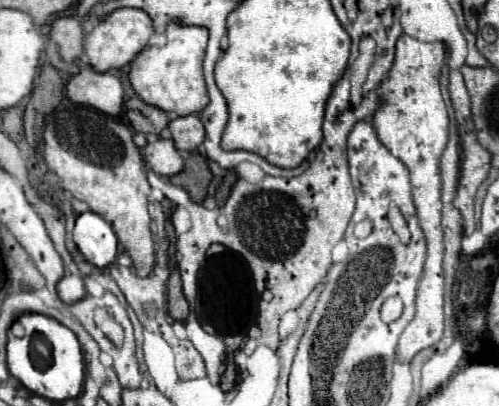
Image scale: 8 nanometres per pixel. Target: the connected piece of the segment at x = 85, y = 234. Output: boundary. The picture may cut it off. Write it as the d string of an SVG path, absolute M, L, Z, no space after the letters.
M82 212L76 218L74 242L82 256L98 268L112 264L118 252L118 238L112 224L96 212Z

